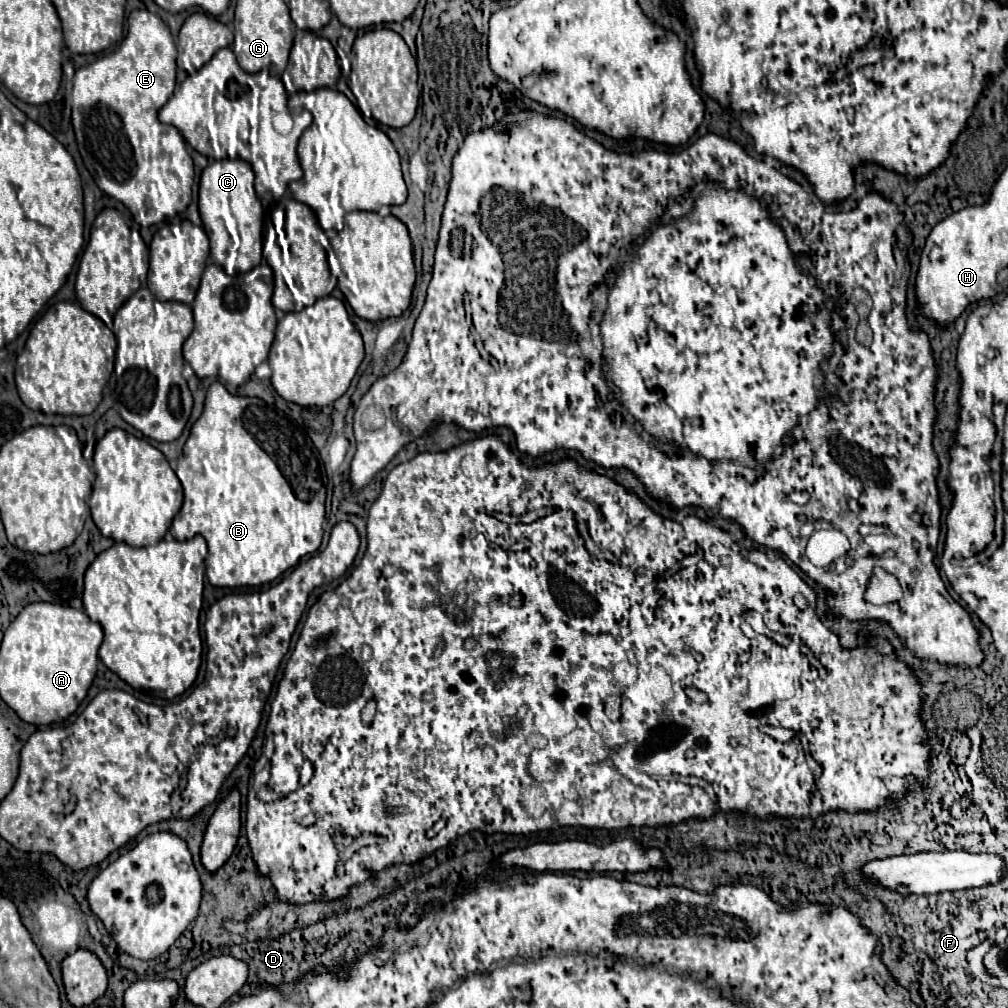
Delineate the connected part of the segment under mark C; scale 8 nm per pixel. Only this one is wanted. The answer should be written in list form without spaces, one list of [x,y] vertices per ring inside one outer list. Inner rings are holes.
[[[215,160],[201,172],[198,207],[209,238],[210,258],[230,276],[255,268],[263,258],[263,204],[255,194],[253,178],[251,164],[245,160]]]

